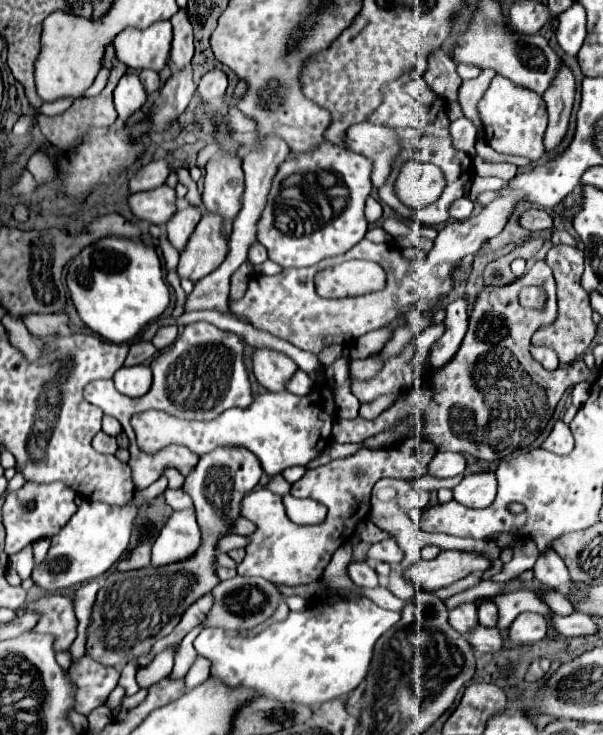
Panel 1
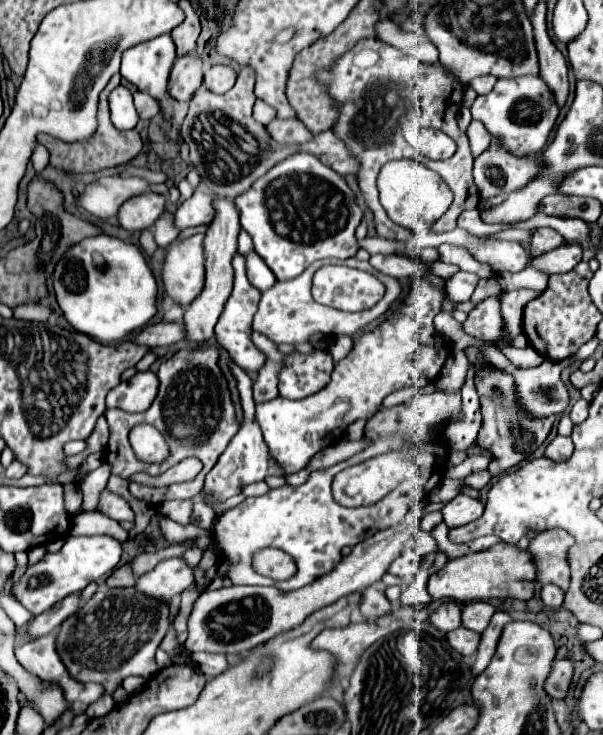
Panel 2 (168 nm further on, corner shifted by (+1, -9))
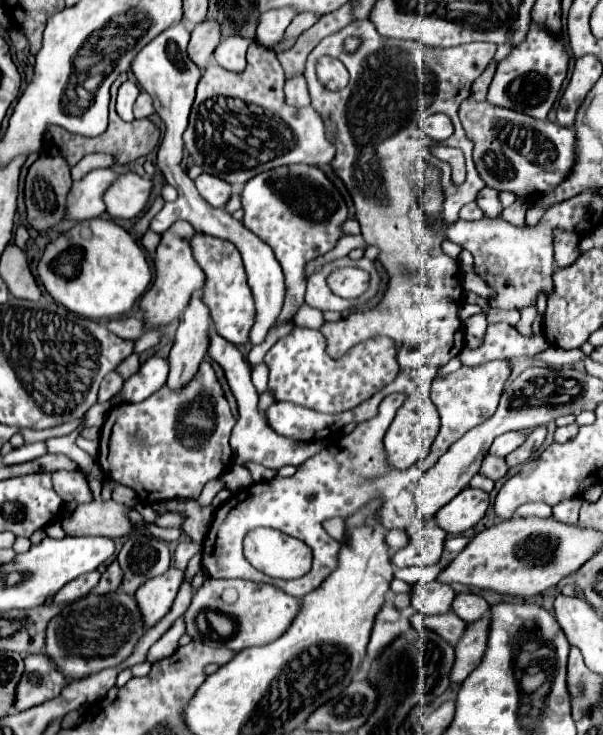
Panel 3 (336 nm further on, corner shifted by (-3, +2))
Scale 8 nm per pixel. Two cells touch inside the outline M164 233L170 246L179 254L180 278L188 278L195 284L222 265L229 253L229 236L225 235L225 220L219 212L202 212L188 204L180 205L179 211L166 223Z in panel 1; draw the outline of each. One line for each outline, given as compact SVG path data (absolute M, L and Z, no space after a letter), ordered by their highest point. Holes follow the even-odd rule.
M182 204L174 217L166 223L164 233L170 246L177 254L182 254L182 251L186 248L190 235L192 235L196 225L200 222L202 214L201 209L191 207L188 204Z
M203 212L202 218L190 235L190 240L179 254L178 272L180 278L188 278L195 284L222 265L229 253L229 236L225 235L225 220L219 212Z

